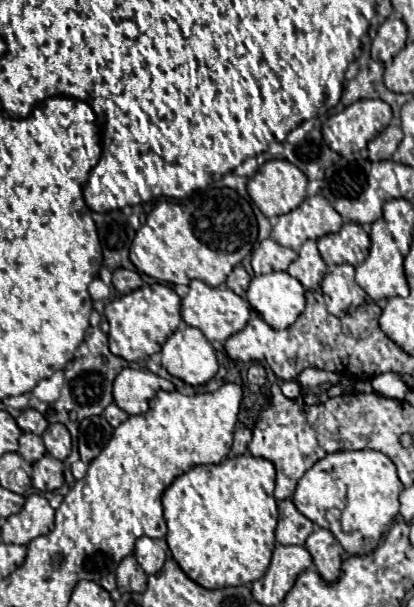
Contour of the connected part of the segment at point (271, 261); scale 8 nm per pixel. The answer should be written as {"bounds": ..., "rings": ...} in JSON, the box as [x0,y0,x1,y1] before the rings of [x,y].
{"bounds":[252,238,296,274],"rings":[[[272,238],[262,240],[252,254],[252,268],[256,274],[270,270],[286,270],[296,260],[296,252],[276,244]]]}

